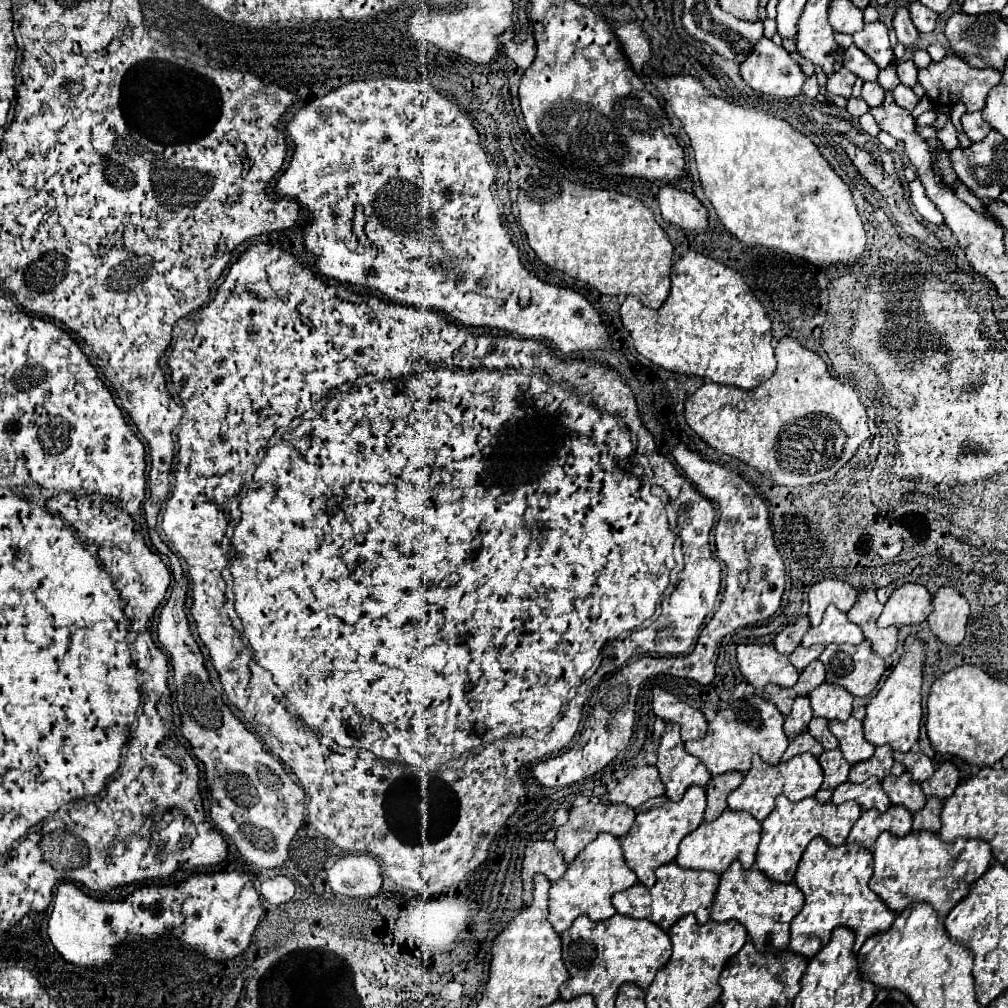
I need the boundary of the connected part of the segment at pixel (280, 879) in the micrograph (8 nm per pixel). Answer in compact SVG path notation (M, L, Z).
M274 876L260 884L260 896L270 904L288 902L294 896L294 882L288 876Z

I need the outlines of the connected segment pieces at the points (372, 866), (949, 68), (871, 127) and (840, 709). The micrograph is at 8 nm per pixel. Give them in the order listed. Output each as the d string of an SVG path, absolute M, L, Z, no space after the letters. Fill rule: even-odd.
M352 854L328 870L330 888L344 896L374 896L382 886L380 864L374 856Z
M954 52L946 54L940 62L932 62L930 66L922 68L918 72L918 80L924 86L928 98L934 102L934 106L954 106L956 102L964 102L970 112L982 110L986 104L986 96L992 86L1000 82L1002 74L994 68L974 68L966 64L966 60Z
M864 114L864 116L860 116L860 118L858 118L858 124L860 124L860 128L862 128L866 134L870 134L870 136L878 136L880 126L876 124L876 120L874 120L872 114Z
M820 684L812 694L810 694L810 704L812 704L812 714L822 716L826 720L848 720L852 714L852 694L846 692L840 686L832 684Z

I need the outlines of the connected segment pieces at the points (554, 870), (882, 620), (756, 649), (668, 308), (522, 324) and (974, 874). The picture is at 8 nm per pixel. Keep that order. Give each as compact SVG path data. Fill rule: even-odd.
M534 840L526 846L526 856L522 862L522 882L524 882L524 906L530 906L532 890L534 890L534 876L542 874L548 882L556 882L566 872L566 862L562 852L548 840Z
M904 584L888 598L884 612L878 618L880 628L920 624L932 612L932 596L920 584Z
M740 644L736 652L742 676L758 690L766 684L790 688L798 680L798 670L790 664L788 656L776 652L770 644Z
M688 252L674 264L672 288L662 308L650 310L638 300L638 296L626 296L624 304L620 306L620 318L628 328L636 350L664 370L710 378L712 382L736 386L742 390L752 390L760 382L768 380L776 370L774 348L770 344L770 320L760 300L752 294L744 278L734 268L728 268L726 264L698 252Z
M376 78L376 80L350 82L342 88L328 92L322 98L312 100L306 108L302 108L288 124L288 134L292 136L292 140L296 144L296 152L292 156L288 170L280 176L280 180L276 184L276 192L278 192L278 196L294 198L300 206L304 206L310 212L310 224L304 226L304 248L308 252L316 254L314 268L328 280L344 282L350 286L370 288L370 290L384 294L392 302L424 306L424 308L446 312L464 326L488 326L488 328L500 328L514 336L530 338L530 340L546 340L546 342L552 340L554 346L562 354L570 354L574 350L596 350L596 348L604 348L606 344L610 344L606 326L600 322L598 312L590 306L590 302L584 296L580 296L578 292L574 292L570 288L558 288L558 286L544 284L522 266L522 262L518 258L518 250L514 248L514 244L498 216L498 206L496 206L496 200L492 194L494 172L490 166L490 158L480 144L478 130L468 120L468 116L460 110L458 104L440 96L428 82L418 82L418 80L412 82L412 80L400 80L400 78ZM356 204L360 204L364 208L364 216L366 216L364 234L366 234L368 242L362 242L362 234L352 232L352 218L354 218Z
M882 832L874 844L872 856L874 856L874 874L870 880L870 890L874 894L878 894L878 898L888 908L892 908L898 914L898 912L904 912L914 902L926 902L926 904L934 906L940 920L944 920L950 914L954 904L958 904L962 898L968 896L970 886L990 868L990 862L992 862L992 852L990 852L988 842L958 840L958 842L948 844L948 842L940 840L938 834L932 834L932 832L912 832L902 838L894 836L890 832Z

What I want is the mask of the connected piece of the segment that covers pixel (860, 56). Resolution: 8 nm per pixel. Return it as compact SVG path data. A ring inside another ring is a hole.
M854 44L848 48L842 48L842 66L848 68L852 74L856 74L862 80L876 80L880 72L874 60L870 60L870 56L866 56Z

